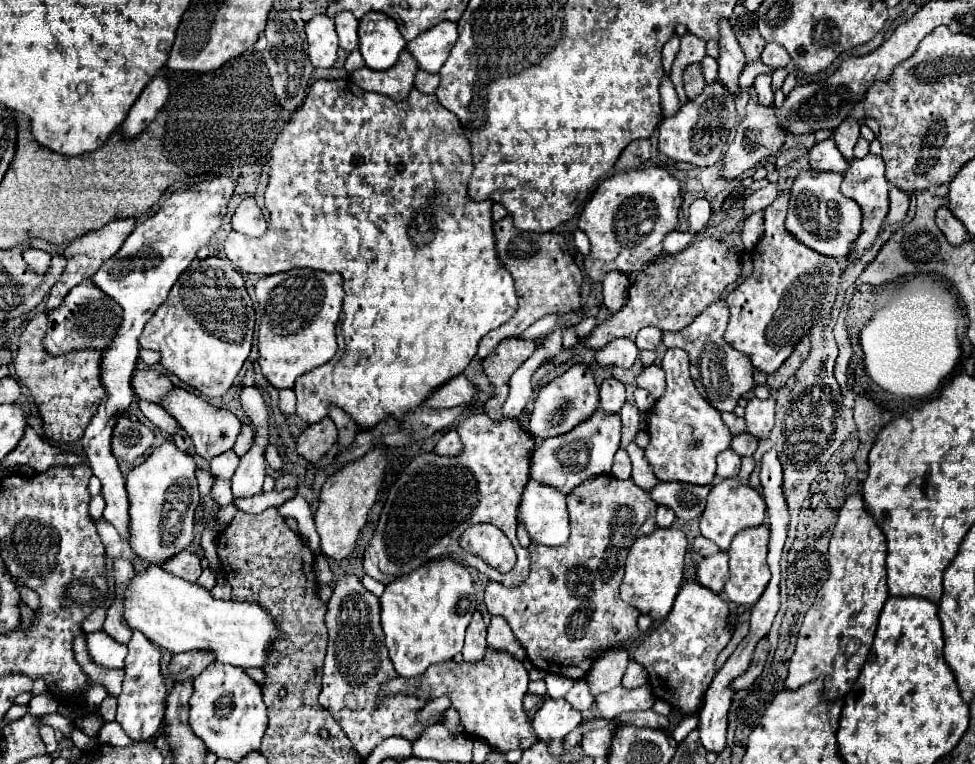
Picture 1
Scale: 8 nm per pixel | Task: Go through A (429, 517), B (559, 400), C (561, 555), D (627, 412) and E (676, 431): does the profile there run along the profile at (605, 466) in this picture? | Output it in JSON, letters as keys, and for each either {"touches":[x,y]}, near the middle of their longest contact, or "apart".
{"A":{"touches":[529,466]},"B":{"touches":[574,427]},"C":{"touches":[586,481]},"D":{"touches":[620,429]},"E":"apart"}

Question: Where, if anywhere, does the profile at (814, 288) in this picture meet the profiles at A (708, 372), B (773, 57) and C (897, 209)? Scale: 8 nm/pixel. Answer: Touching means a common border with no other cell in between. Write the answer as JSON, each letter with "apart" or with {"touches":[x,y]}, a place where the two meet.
{"A":{"touches":[730,343]},"B":"apart","C":"apart"}

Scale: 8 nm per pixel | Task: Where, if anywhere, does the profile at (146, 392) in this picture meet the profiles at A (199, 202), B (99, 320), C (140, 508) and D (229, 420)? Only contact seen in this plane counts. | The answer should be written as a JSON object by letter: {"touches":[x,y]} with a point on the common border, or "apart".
{"A":{"touches":[130,382]},"B":"apart","C":"apart","D":{"touches":[167,394]}}

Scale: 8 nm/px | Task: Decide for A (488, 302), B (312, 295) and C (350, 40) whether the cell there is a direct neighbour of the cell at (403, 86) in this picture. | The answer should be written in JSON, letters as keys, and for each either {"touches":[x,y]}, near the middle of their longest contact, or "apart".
{"A":{"touches":[378,92]},"B":"apart","C":"apart"}

